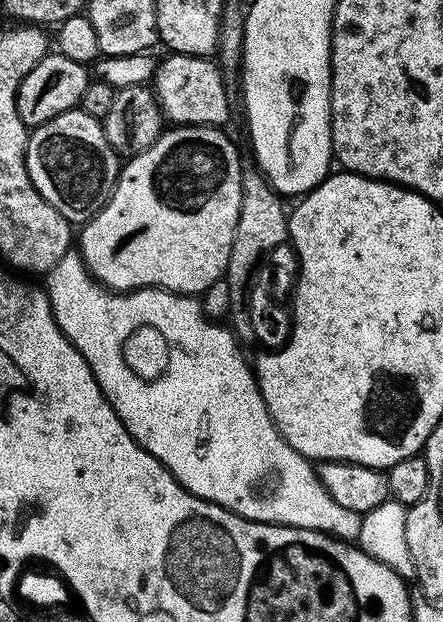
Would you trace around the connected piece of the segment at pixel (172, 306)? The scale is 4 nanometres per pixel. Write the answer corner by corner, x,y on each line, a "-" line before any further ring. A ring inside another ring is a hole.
75,250
67,252
65,258
61,258
61,262
57,262
57,266
53,266
53,270
46,273
45,280
47,280
45,291
51,303
53,318
57,322
57,326
65,334
65,338
69,338
69,342
78,350
81,358
85,358
85,362
89,362
89,370
93,370
99,383
99,389
113,406
117,418
121,418
127,433
144,450
153,454
153,458
157,458
170,470
180,486
192,492
197,498
219,504
225,510
246,520
262,524
284,524
290,528
317,530
327,533
328,536
334,536
337,540
358,541
361,534
362,515
353,510
345,510
345,506
337,506
337,502
333,502
333,498
329,498
325,486
321,486
319,473
313,467
312,461
297,454
297,450
293,450
293,446
289,446
289,442
285,442
285,438
277,430
277,426
265,406
265,398
261,398
261,390
259,383
255,381
252,365
249,360
247,364
242,350
239,349
240,341
230,327
223,325
222,328
219,325
222,323
209,318
202,303
194,295
167,292
163,288
139,288
135,292
129,293
110,291
91,277
87,267
83,264
83,257

